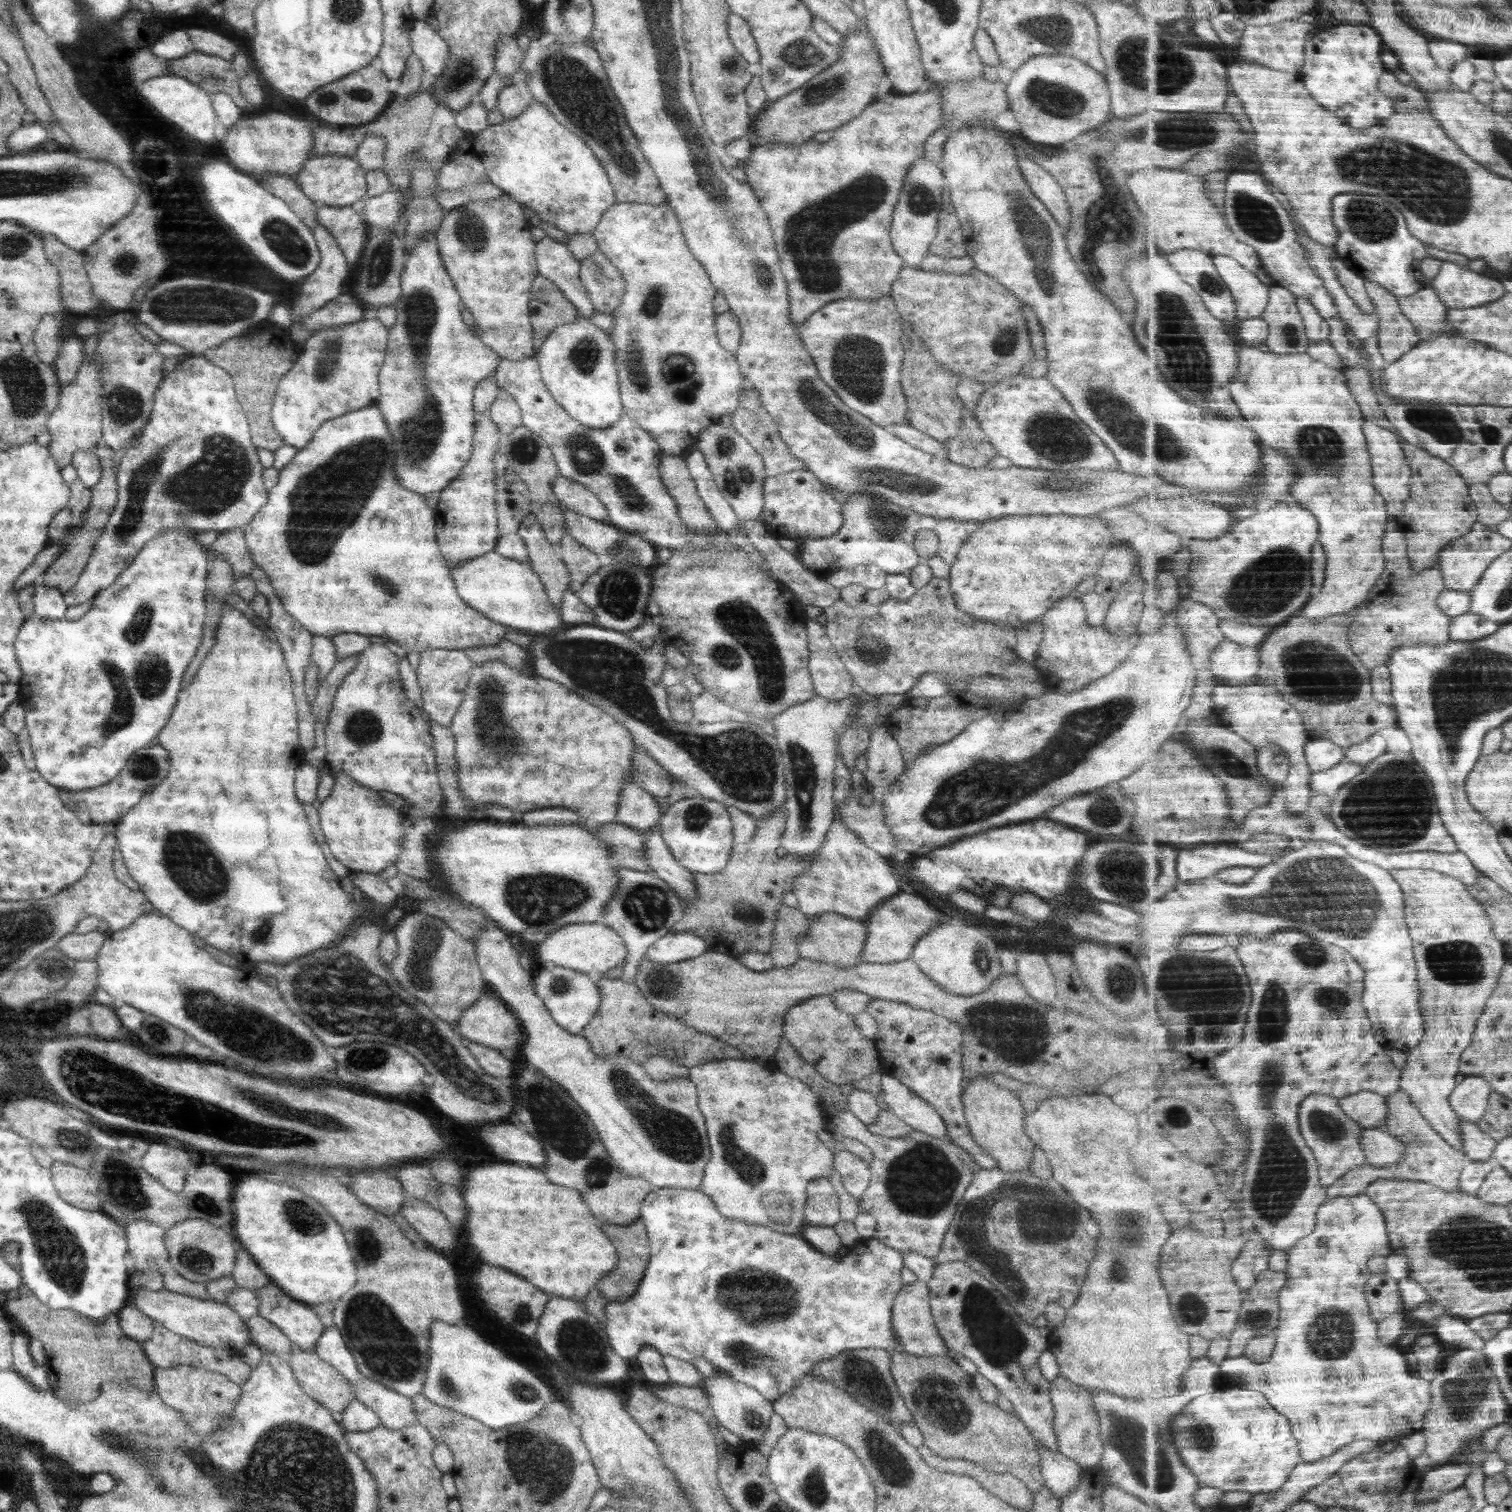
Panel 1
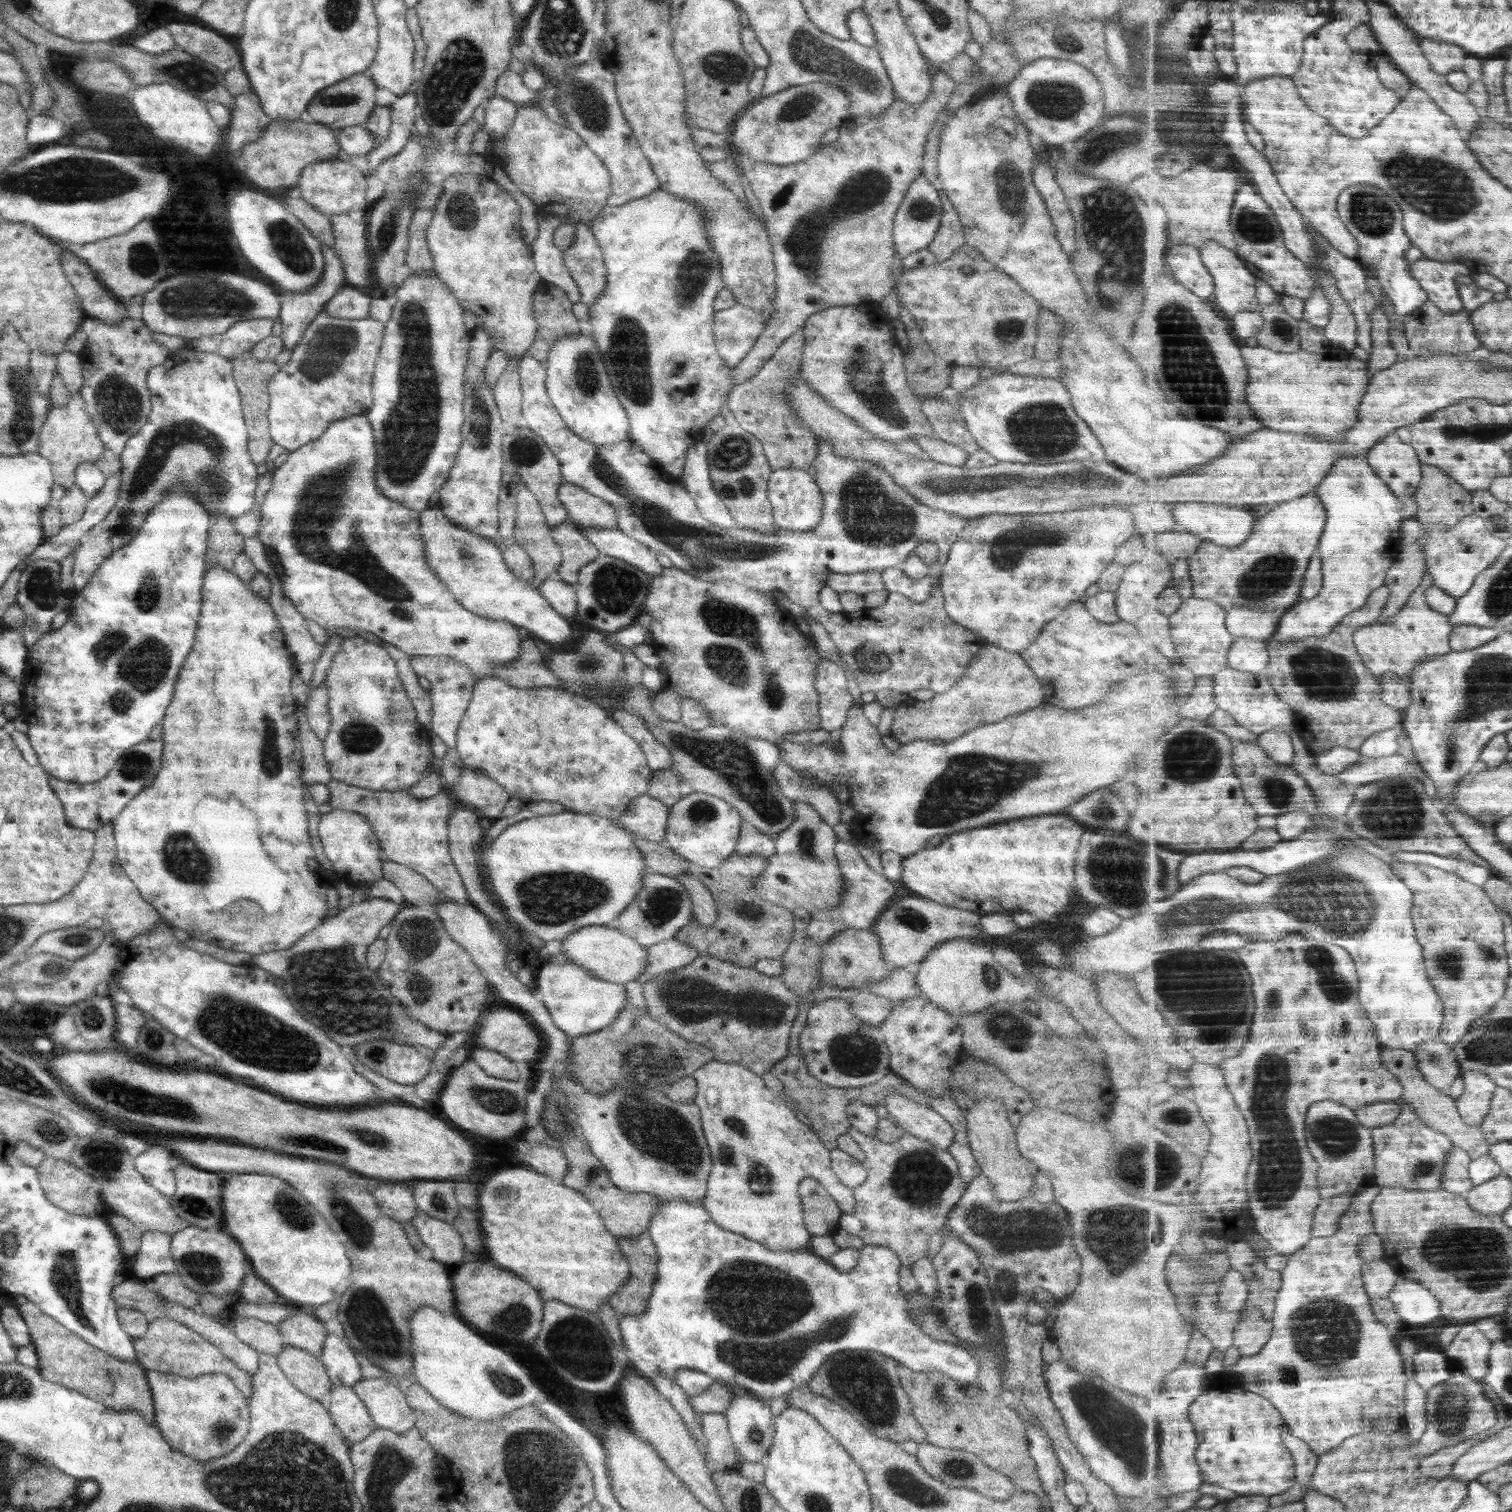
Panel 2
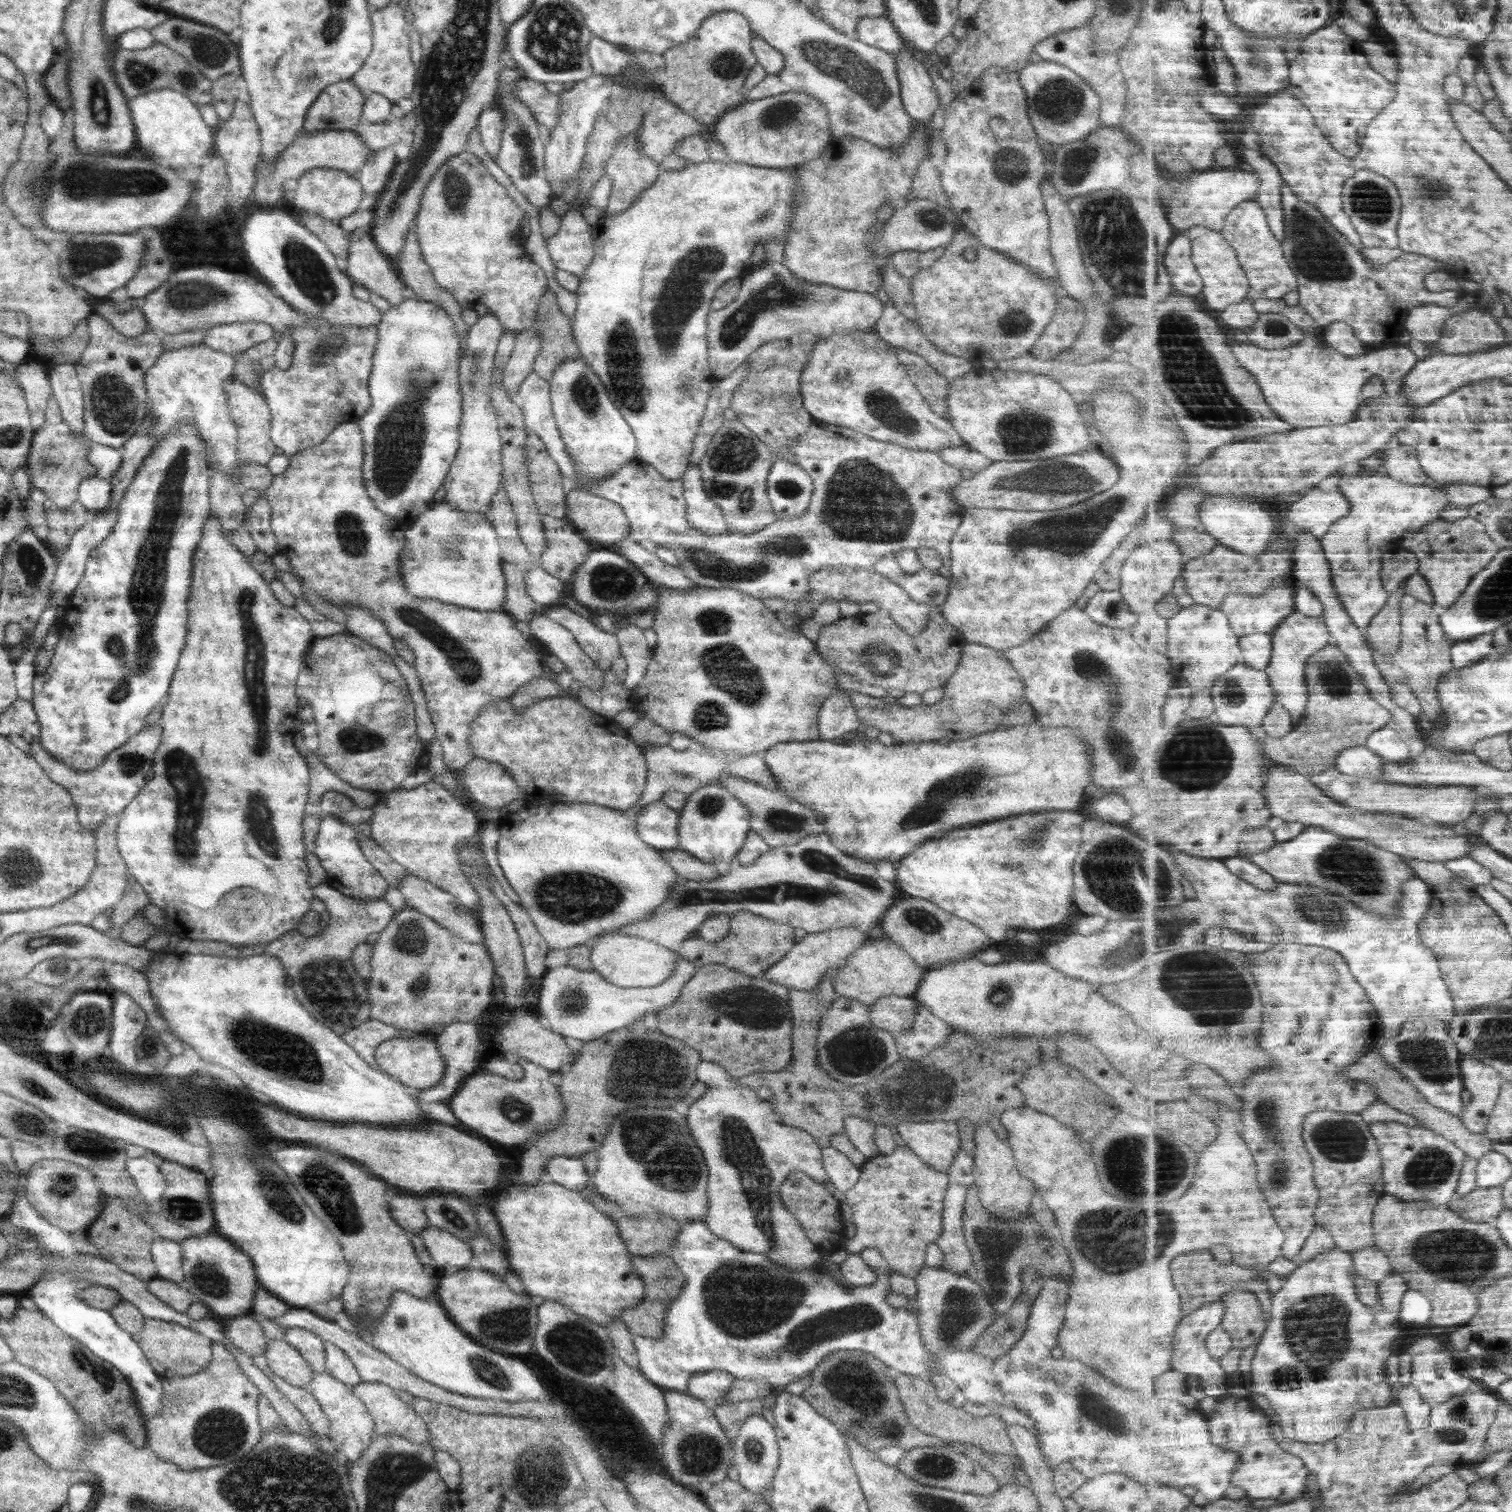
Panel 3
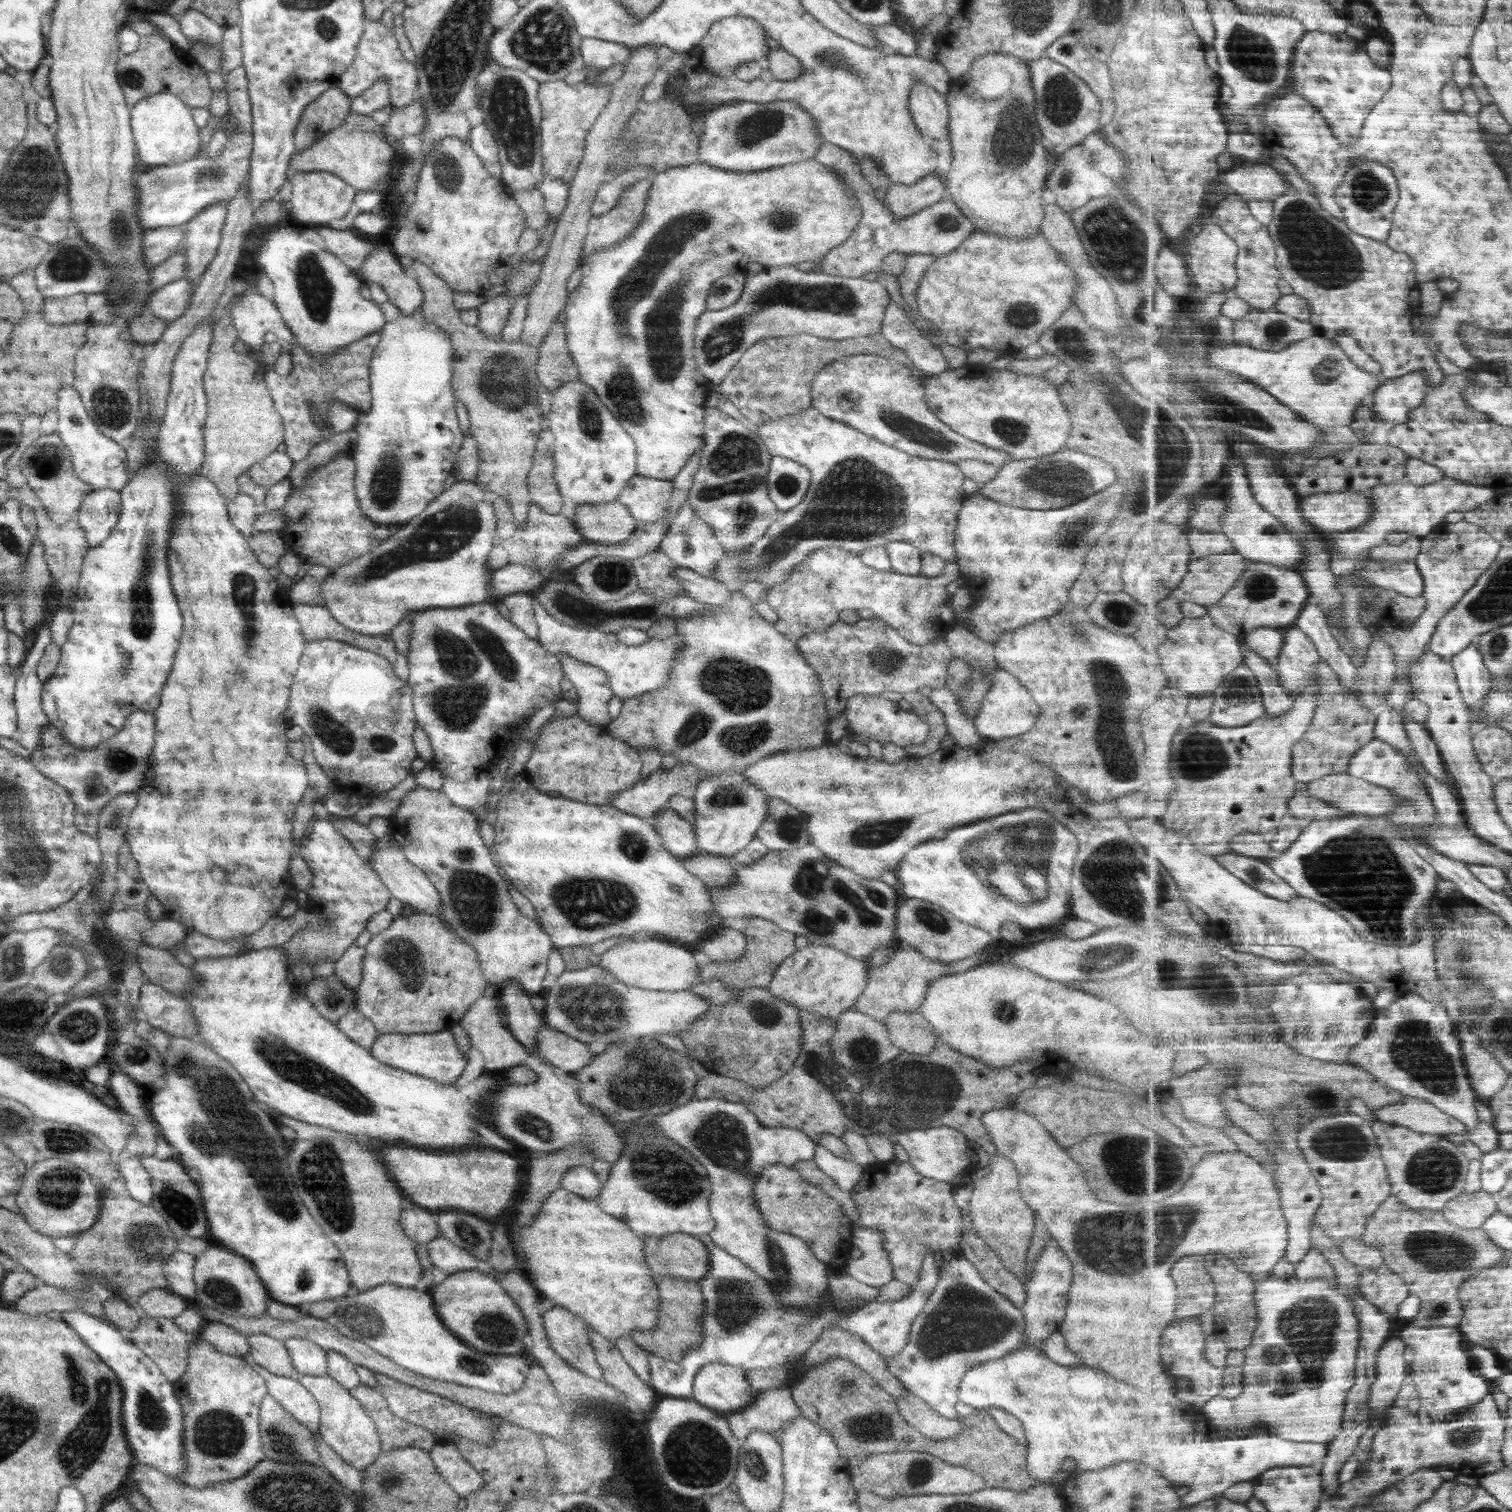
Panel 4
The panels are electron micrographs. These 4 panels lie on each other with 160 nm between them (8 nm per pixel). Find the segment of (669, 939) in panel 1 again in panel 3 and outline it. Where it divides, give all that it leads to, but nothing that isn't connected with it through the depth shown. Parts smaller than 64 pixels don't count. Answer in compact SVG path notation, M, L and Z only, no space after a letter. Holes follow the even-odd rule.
M684 957L675 962L674 970L669 976L669 979L664 980L663 983L657 984L653 987L640 988L624 988L616 986L604 980L596 971L581 971L577 968L572 968L570 965L558 967L555 969L548 969L544 974L542 983L536 988L538 992L537 1007L540 1014L545 1016L550 1022L551 1030L566 1038L573 1038L582 1042L589 1042L601 1038L610 1032L620 1030L620 1028L632 1027L636 1022L643 1020L644 1016L648 1014L657 1015L661 1008L671 1007L680 996L680 991L687 980L690 980L696 967L692 962Z

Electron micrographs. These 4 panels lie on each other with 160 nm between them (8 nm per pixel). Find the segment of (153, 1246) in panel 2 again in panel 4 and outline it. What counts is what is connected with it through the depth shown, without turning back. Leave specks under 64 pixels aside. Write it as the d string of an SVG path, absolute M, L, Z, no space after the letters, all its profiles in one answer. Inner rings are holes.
M182 1251L173 1252L163 1264L164 1276L171 1292L186 1300L194 1300L196 1296L194 1265L195 1256Z

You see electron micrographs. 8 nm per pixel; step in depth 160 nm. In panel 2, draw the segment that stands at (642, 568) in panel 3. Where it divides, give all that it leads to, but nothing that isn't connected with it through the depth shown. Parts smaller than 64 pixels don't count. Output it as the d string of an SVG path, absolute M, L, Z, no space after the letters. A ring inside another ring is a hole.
M581 529L600 554L622 560L626 564L646 572L651 578L659 576L663 572L664 565L660 565L657 554L638 543L634 538L627 536L620 529Z

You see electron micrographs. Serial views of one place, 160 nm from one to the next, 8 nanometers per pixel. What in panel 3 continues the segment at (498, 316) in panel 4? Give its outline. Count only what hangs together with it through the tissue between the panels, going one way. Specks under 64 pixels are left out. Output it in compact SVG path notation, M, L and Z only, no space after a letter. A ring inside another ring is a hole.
M488 312L478 317L467 332L465 347L459 358L459 387L462 405L460 421L459 449L443 480L446 490L444 501L452 508L462 512L486 514L491 507L491 500L502 486L501 434L498 420L491 403L490 391L495 376L495 354L497 344L504 333L500 321Z

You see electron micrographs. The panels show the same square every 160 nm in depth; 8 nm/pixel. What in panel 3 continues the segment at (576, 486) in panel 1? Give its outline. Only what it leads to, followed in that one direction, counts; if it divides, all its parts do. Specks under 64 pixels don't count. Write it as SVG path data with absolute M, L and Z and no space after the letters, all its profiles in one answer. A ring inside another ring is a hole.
M577 488L565 495L565 516L580 537L611 547L629 537L629 522L623 508L601 496Z

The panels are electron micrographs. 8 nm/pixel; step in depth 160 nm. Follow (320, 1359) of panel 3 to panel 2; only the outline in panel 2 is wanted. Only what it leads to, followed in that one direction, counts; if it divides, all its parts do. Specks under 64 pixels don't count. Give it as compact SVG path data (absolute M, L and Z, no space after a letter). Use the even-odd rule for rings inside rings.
M295 1306L294 1309L298 1311L279 1322L277 1329L284 1336L284 1342L320 1358L328 1333L327 1326L309 1309Z

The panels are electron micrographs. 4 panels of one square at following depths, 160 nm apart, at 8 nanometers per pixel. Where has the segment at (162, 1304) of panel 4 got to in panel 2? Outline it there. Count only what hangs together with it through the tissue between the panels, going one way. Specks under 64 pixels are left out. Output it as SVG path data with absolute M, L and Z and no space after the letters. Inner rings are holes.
M176 1272L156 1274L150 1278L148 1284L165 1300L181 1304L189 1309L198 1309L199 1295L188 1288Z

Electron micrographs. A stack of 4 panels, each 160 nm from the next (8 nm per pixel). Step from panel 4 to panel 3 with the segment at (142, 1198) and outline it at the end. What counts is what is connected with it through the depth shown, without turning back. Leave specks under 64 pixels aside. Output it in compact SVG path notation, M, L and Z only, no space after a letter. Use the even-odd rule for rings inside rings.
M133 1157L126 1162L126 1166L145 1204L158 1207L167 1189L166 1179L162 1171L158 1170L158 1162L152 1162L148 1158Z

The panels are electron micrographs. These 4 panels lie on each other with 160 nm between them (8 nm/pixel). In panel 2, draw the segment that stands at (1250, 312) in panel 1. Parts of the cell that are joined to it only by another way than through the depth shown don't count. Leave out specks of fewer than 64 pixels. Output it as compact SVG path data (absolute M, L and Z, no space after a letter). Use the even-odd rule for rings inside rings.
M1211 240L1206 246L1203 246L1201 251L1203 252L1204 262L1216 279L1215 302L1223 314L1232 318L1241 312L1261 310L1257 287L1258 278L1252 272L1252 269L1248 268L1236 249L1232 250L1220 244L1217 240Z

